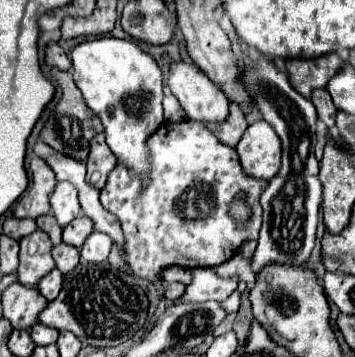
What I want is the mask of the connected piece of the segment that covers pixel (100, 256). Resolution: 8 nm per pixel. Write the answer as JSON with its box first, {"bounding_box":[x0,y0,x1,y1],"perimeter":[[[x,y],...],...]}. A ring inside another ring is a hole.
{"bounding_box":[80,232,112,262],"perimeter":[[[92,232],[86,238],[86,242],[82,244],[80,256],[86,262],[104,262],[108,258],[108,254],[110,254],[110,248],[112,248],[110,236],[106,236],[102,232]]]}

